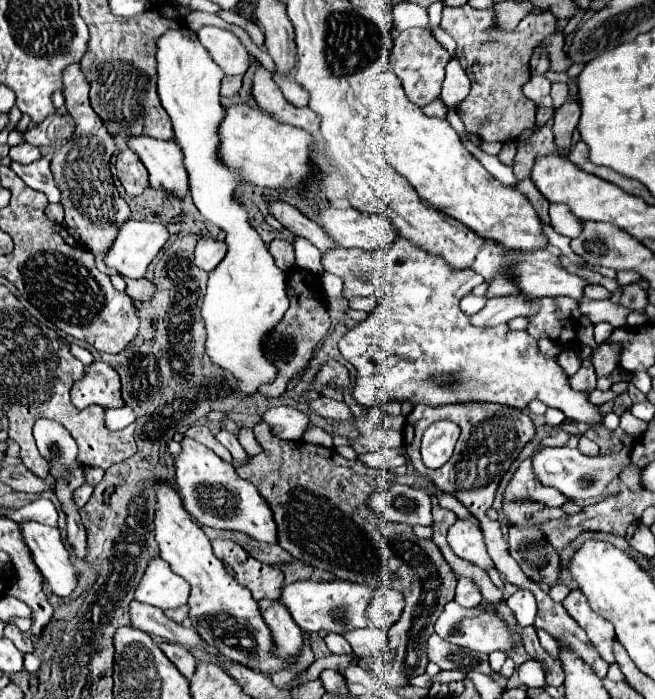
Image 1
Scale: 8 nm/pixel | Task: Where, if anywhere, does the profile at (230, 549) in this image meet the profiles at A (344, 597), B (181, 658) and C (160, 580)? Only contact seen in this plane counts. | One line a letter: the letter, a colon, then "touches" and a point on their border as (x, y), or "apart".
A: touches (280, 591)
B: apart
C: apart

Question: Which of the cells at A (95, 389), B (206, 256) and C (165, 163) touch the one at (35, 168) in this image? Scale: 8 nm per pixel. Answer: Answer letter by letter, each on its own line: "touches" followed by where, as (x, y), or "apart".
A: apart
B: apart
C: apart

